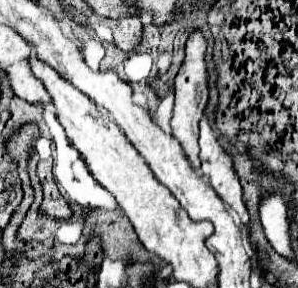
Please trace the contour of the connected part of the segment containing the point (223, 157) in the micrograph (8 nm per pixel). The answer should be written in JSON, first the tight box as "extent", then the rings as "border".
{"extent":[199,117,249,227],"border":[[[207,117],[201,119],[199,147],[201,147],[201,153],[199,153],[201,169],[209,177],[211,187],[239,215],[239,221],[247,227],[249,225],[249,213],[247,213],[243,197],[241,197],[239,179],[237,179],[233,165],[231,165],[231,155],[219,143],[215,131],[209,127]]]}

